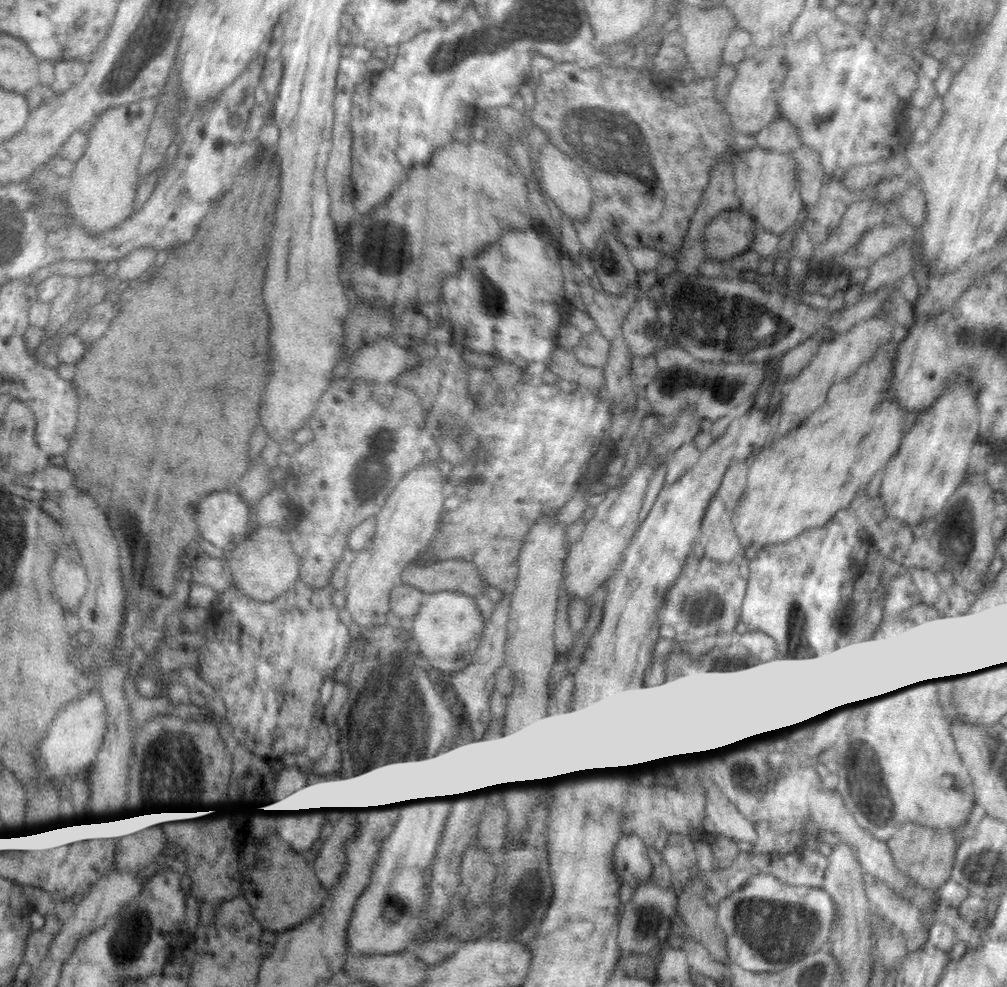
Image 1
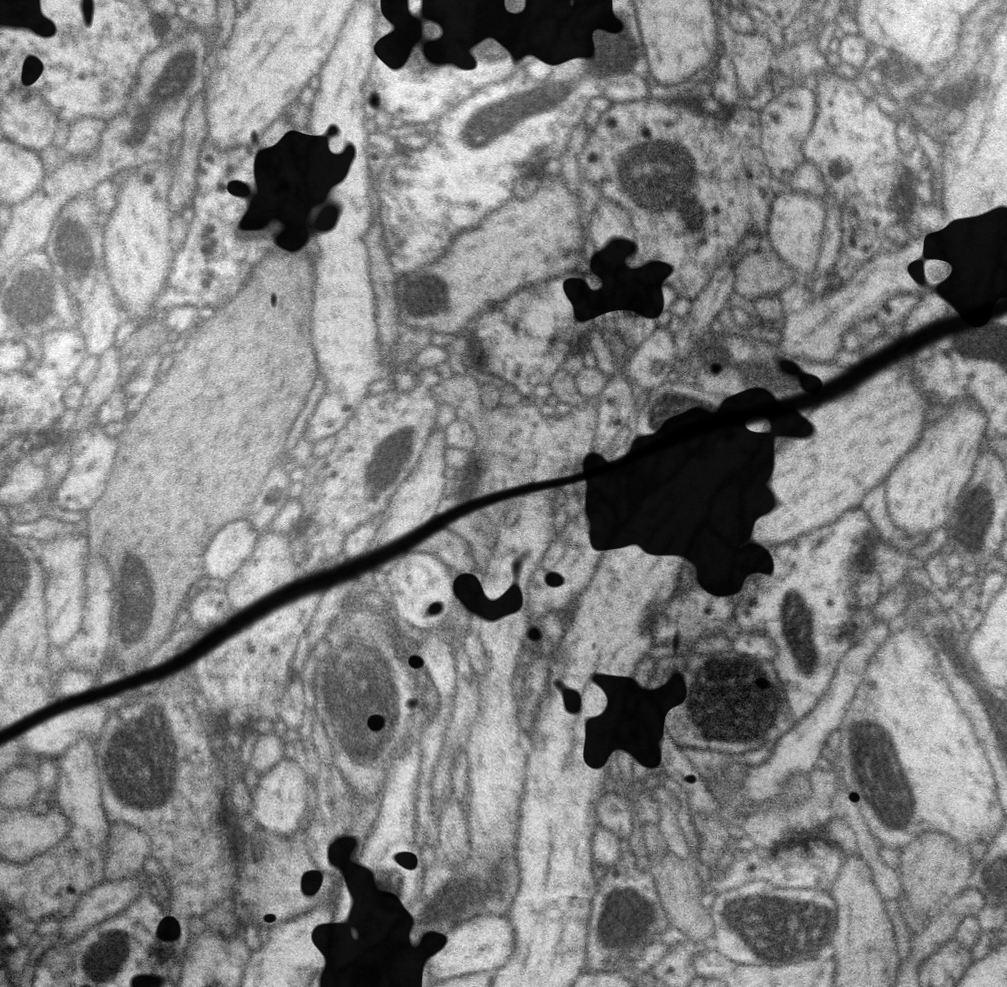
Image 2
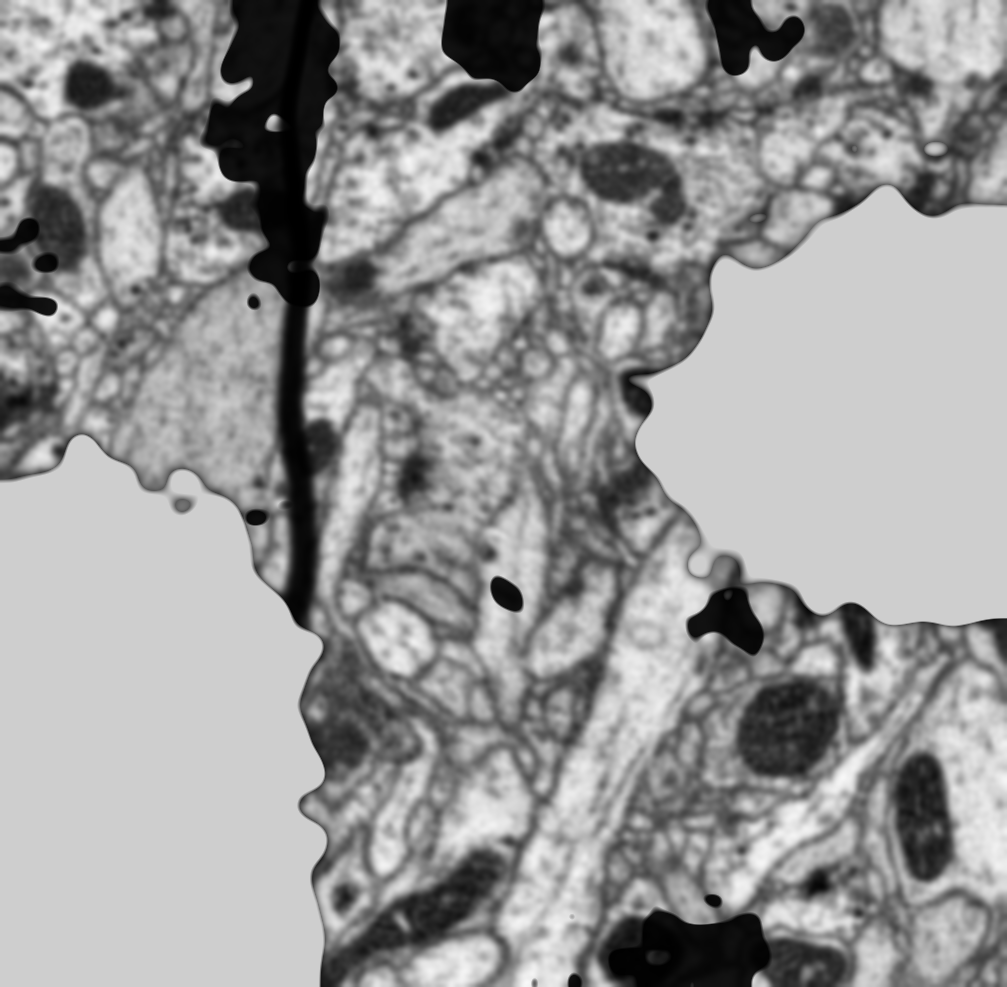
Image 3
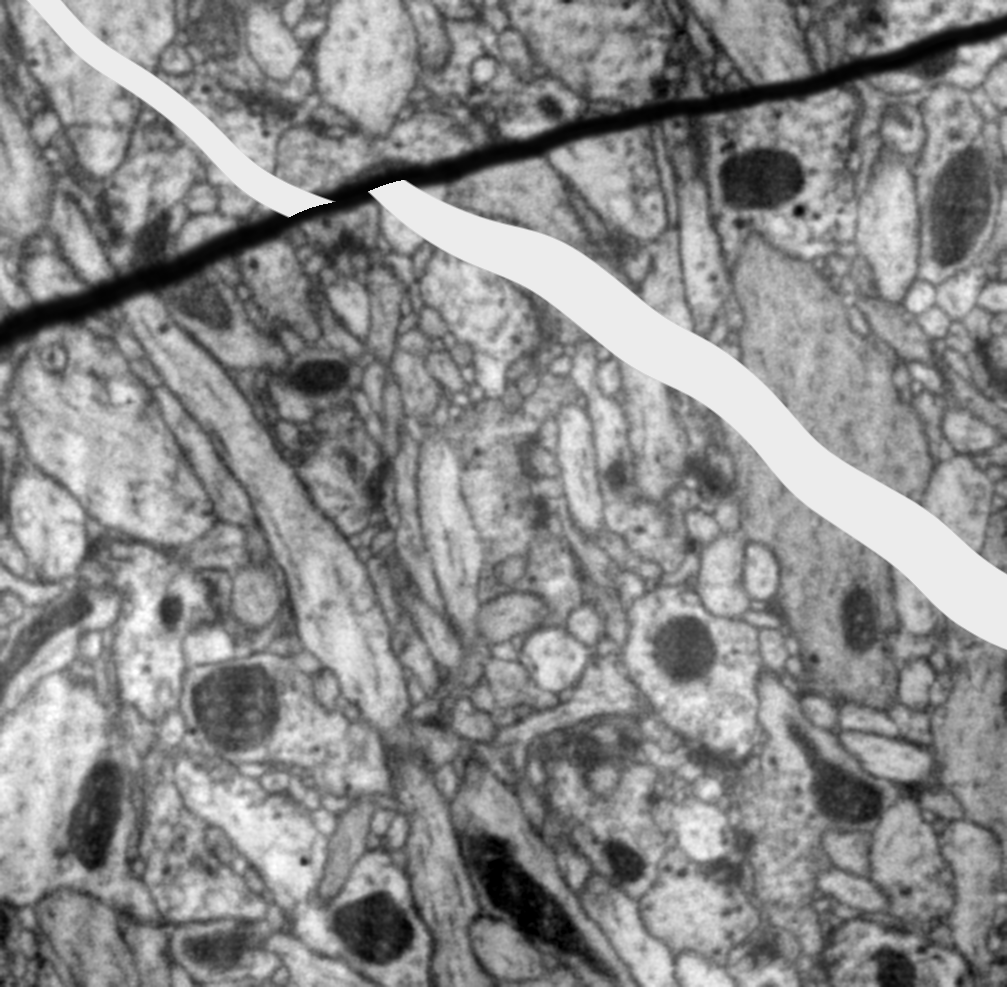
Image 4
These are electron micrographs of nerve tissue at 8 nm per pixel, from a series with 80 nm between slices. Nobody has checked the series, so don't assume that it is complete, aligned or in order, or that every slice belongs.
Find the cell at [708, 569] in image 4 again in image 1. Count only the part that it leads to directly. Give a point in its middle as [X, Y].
[260, 568]

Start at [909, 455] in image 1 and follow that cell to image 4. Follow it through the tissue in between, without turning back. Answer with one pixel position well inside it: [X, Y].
[49, 524]

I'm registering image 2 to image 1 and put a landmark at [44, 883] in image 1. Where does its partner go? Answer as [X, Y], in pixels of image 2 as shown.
[23, 905]

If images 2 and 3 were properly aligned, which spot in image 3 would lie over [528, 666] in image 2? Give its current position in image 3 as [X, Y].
[546, 723]

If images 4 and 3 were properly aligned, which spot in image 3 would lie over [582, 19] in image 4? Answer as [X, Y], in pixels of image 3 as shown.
[422, 15]

